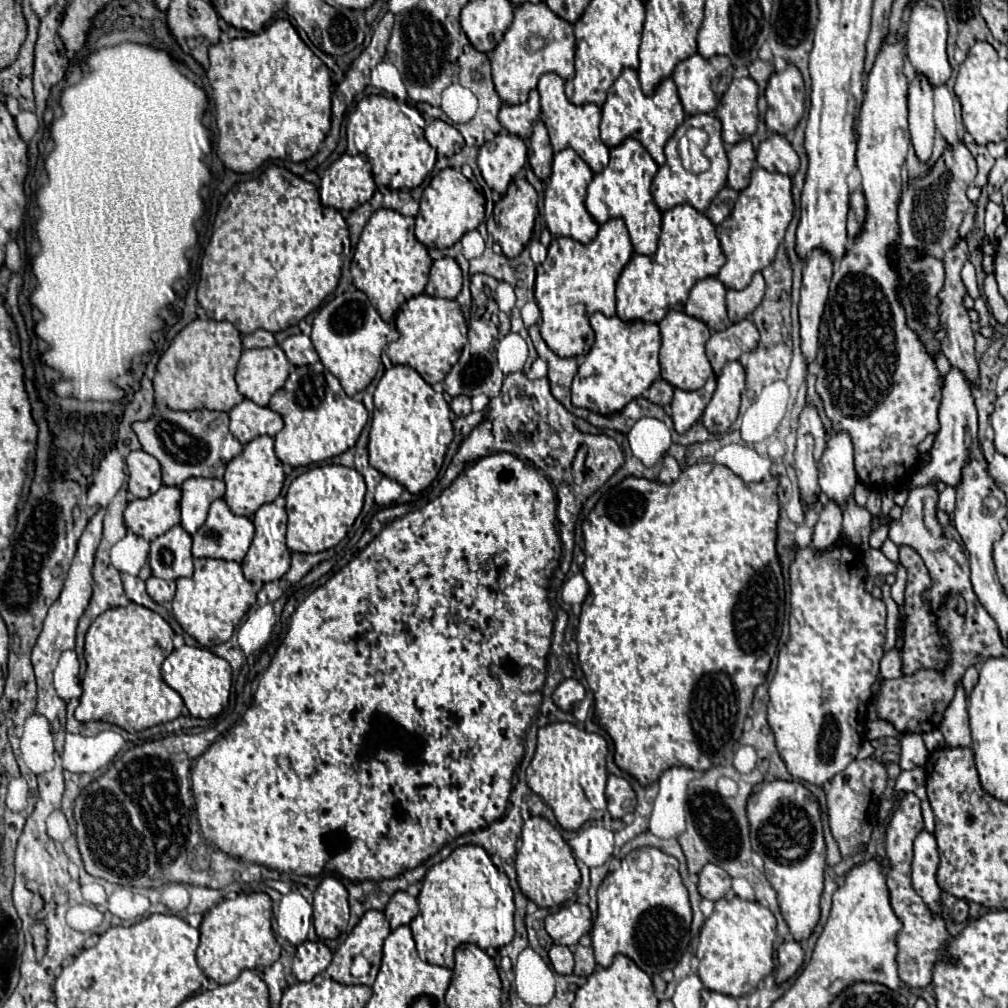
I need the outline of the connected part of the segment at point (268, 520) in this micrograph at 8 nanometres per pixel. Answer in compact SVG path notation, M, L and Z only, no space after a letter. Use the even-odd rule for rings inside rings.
M264 504L256 514L254 514L254 526L256 526L256 536L252 540L252 546L242 560L242 570L246 580L252 582L256 591L259 591L263 584L280 580L288 568L290 568L290 550L286 548L286 510L276 506L276 504Z

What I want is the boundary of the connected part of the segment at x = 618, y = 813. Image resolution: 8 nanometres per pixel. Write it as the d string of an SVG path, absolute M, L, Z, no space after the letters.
M614 774L608 776L606 798L612 818L622 818L624 814L634 812L636 808L636 792L632 790L630 782L622 776L614 776Z

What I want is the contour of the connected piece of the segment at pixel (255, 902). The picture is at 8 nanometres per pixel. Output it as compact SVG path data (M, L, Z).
M242 892L233 898L225 898L204 914L204 920L200 926L200 946L196 950L198 966L210 980L216 980L218 984L228 984L228 982L234 982L240 976L240 970L244 970L244 968L252 970L258 966L274 964L280 956L280 944L276 942L276 936L274 936L270 924L272 924L272 900L268 894Z

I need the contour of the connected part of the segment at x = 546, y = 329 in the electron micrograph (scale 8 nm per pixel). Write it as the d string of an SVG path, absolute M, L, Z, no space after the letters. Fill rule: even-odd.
M622 218L600 224L598 236L590 244L580 244L568 236L552 238L546 260L536 268L536 304L542 312L540 334L558 356L580 356L592 346L594 332L588 324L594 312L616 314L616 280L632 258L634 248Z

